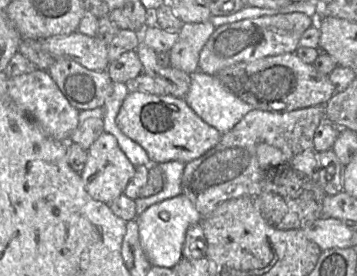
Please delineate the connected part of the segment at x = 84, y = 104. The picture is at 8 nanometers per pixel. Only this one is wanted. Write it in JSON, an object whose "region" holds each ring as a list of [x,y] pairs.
{"region":[[[55,59],[47,72],[79,111],[103,107],[113,91],[113,81],[106,70],[89,70],[73,60]]]}

